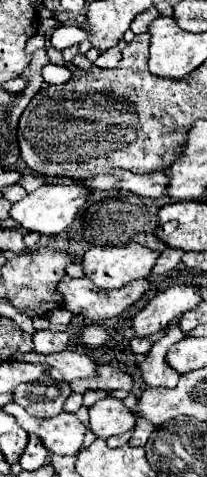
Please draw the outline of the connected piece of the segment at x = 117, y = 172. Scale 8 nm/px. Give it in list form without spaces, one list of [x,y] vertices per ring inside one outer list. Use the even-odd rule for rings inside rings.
[[[110,169],[108,173],[118,177],[118,185],[124,191],[136,193],[140,197],[162,197],[164,195],[164,183],[168,181],[164,171],[166,169],[148,173],[148,175],[134,175],[134,173],[124,171],[124,169]]]

